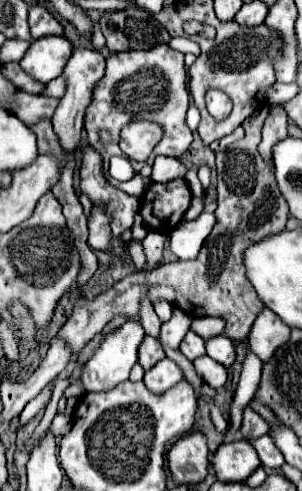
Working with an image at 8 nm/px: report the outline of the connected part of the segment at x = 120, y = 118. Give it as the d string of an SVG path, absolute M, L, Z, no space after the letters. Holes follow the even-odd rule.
M158 45L150 51L124 51L112 53L106 59L106 73L94 85L92 103L86 107L84 127L88 131L90 145L102 153L104 171L108 175L108 161L112 155L124 155L118 147L118 133L122 125L128 125L136 119L158 121L164 127L164 139L158 143L154 153L150 155L150 165L156 155L172 155L180 157L188 151L192 143L192 131L186 125L188 111L188 87L186 87L186 69L184 55L180 51L170 49L168 45ZM100 131L110 133L110 143L102 145Z

